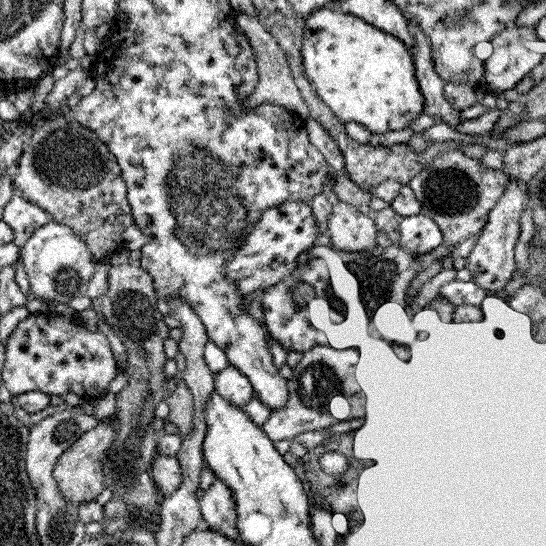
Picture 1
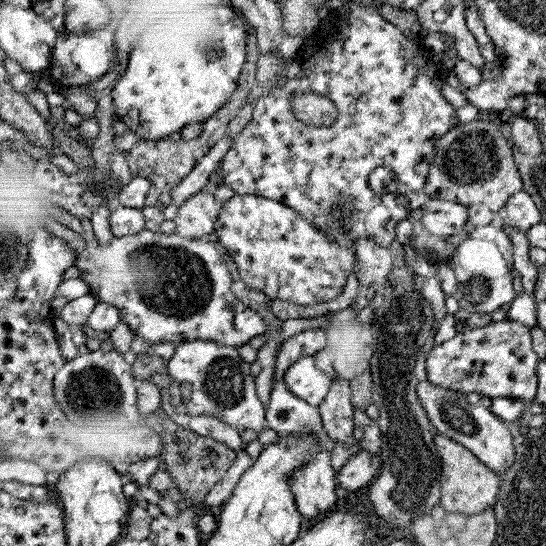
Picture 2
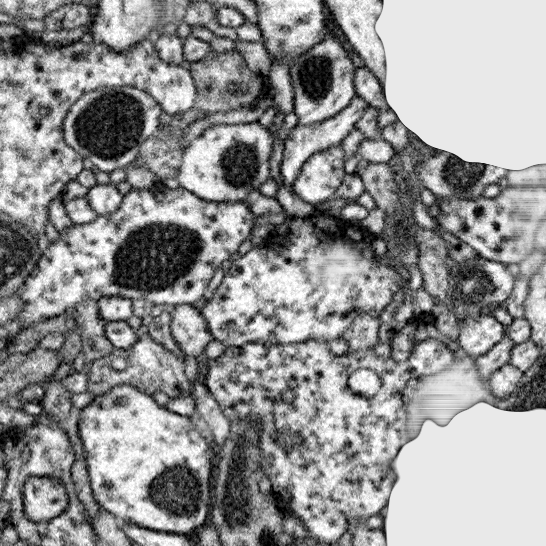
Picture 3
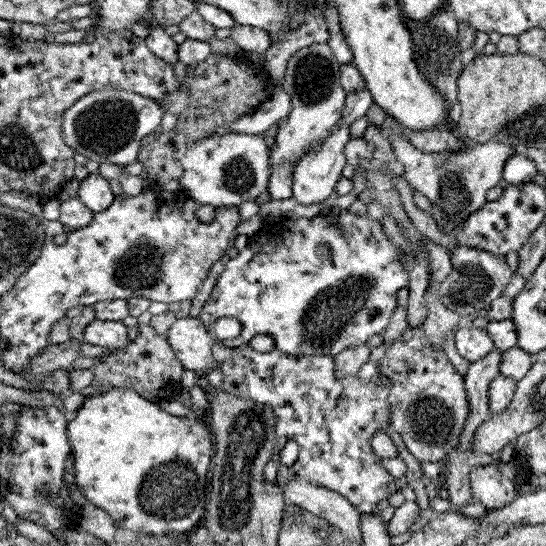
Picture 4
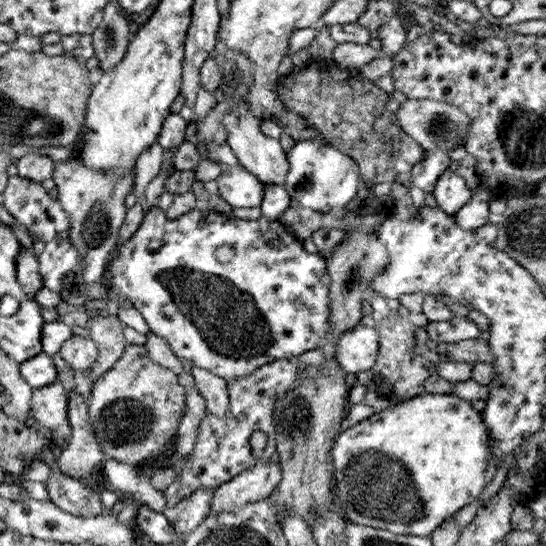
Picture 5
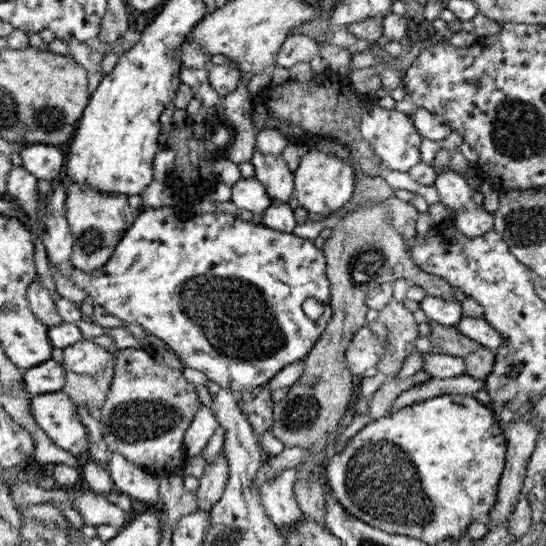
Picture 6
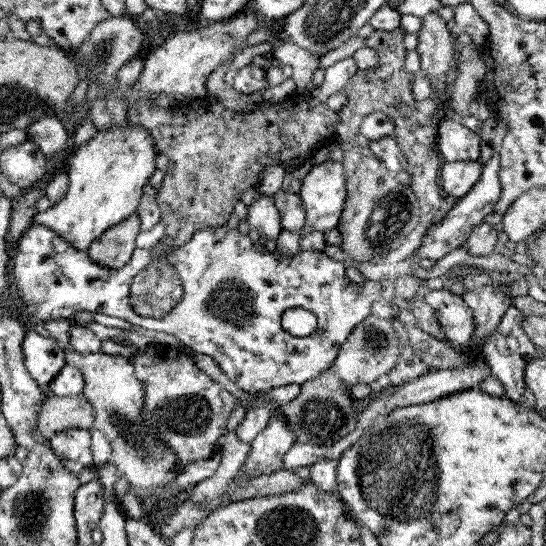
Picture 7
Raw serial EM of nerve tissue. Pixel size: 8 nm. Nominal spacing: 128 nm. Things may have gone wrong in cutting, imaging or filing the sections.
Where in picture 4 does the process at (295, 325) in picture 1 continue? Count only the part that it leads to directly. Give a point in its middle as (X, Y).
(135, 250)

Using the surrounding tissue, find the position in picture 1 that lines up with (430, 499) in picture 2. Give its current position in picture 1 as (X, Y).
(111, 496)

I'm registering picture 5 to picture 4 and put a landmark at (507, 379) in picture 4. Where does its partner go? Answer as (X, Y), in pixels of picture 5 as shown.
(38, 379)

